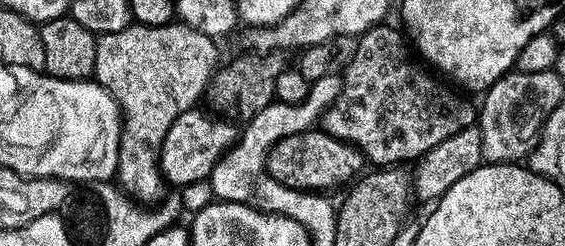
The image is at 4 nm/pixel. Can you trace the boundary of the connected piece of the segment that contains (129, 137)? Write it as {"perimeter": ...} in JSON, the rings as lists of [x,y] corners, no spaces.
{"perimeter":[[[179,21],[166,25],[136,23],[126,29],[118,29],[118,33],[101,35],[96,40],[92,75],[95,82],[106,88],[114,97],[122,116],[115,178],[120,179],[119,186],[124,194],[136,203],[144,203],[140,205],[156,205],[165,198],[166,184],[164,176],[160,174],[160,146],[170,125],[174,125],[174,121],[178,121],[182,113],[193,110],[199,104],[196,102],[204,99],[204,90],[221,62],[216,43],[217,40],[213,36]]]}

